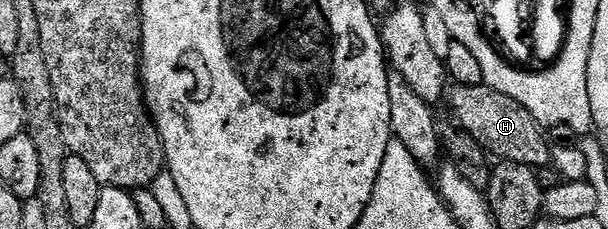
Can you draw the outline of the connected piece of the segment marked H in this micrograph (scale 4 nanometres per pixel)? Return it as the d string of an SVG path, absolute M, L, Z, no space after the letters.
M453 85L450 98L451 94L452 110L457 118L455 121L461 130L477 138L489 155L496 157L497 154L497 159L533 168L547 167L553 161L551 160L553 147L540 123L532 117L529 110L522 108L522 104L518 104L510 96L485 85Z

